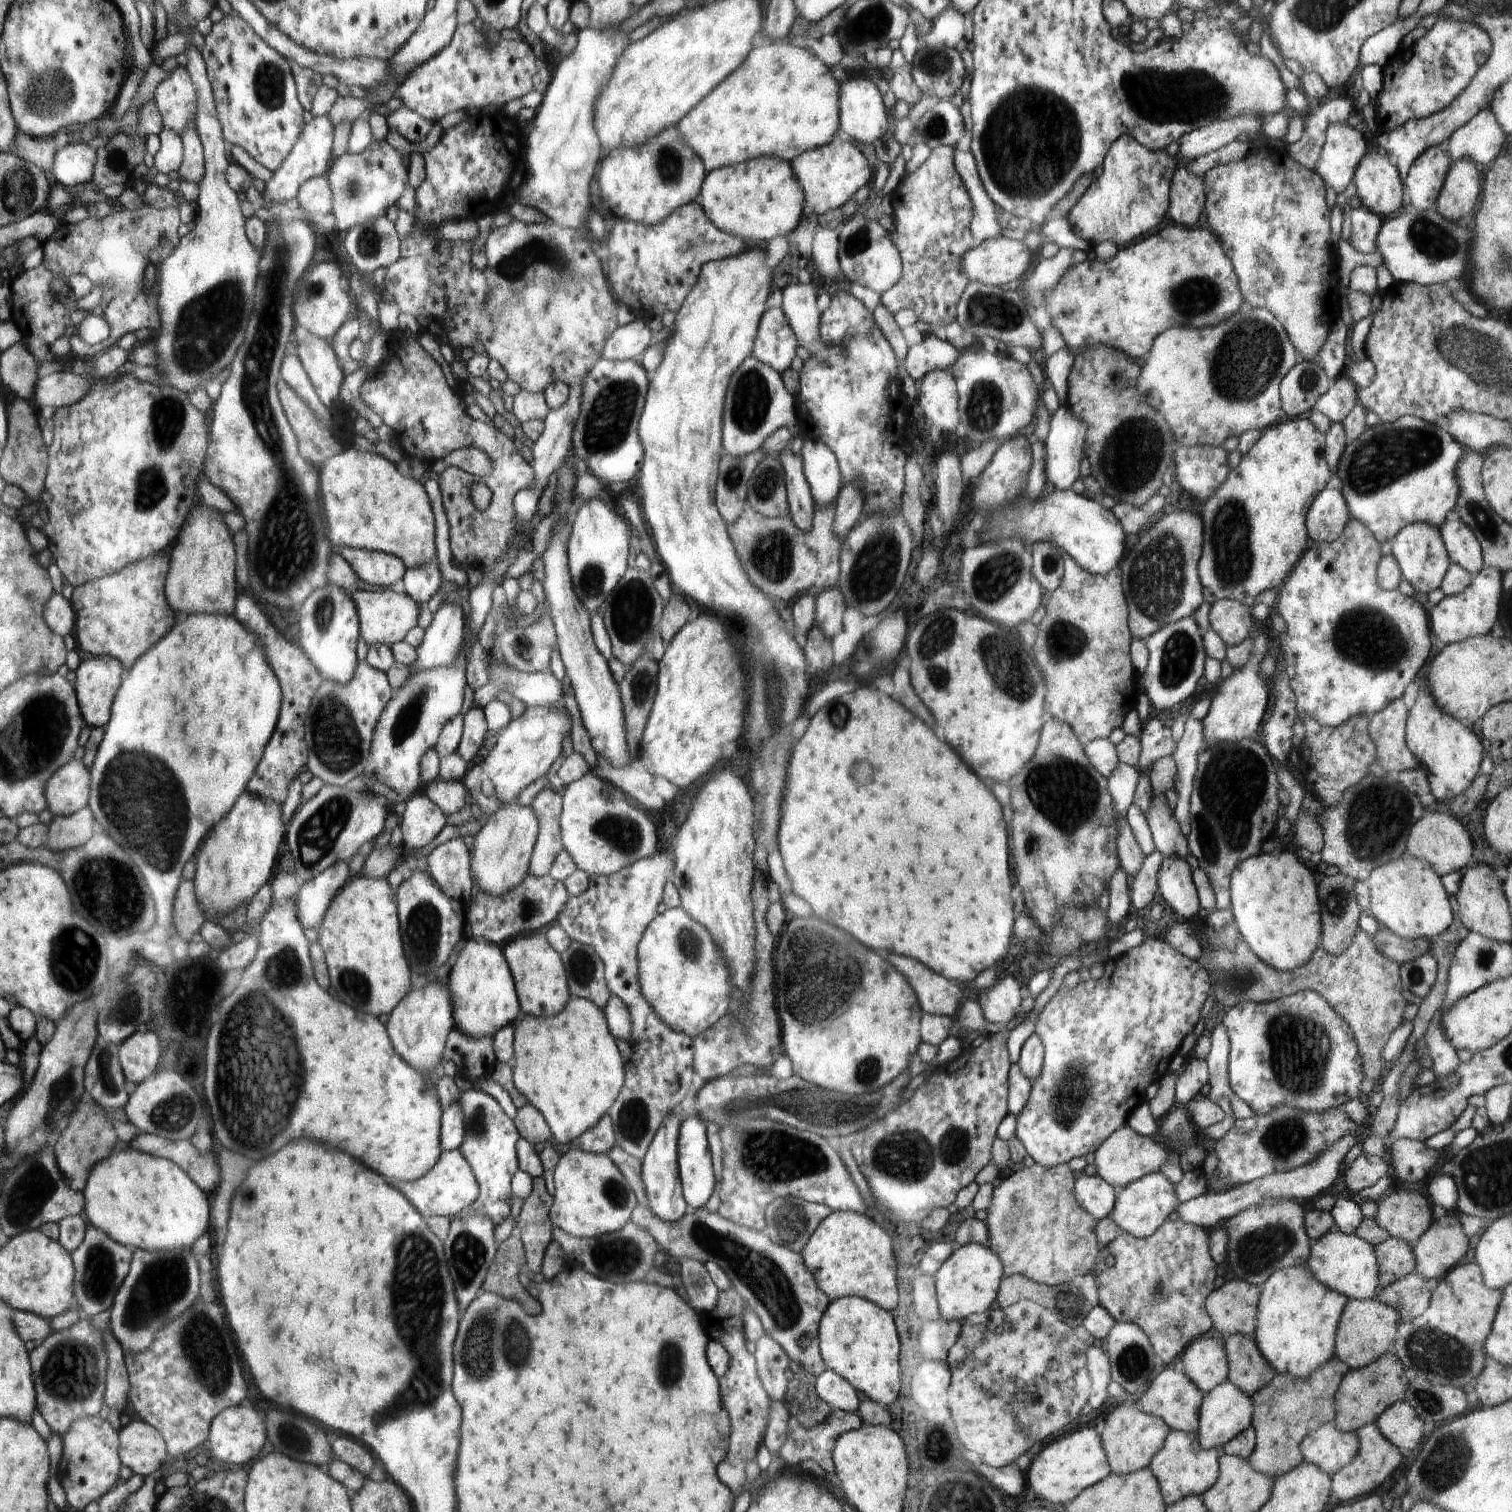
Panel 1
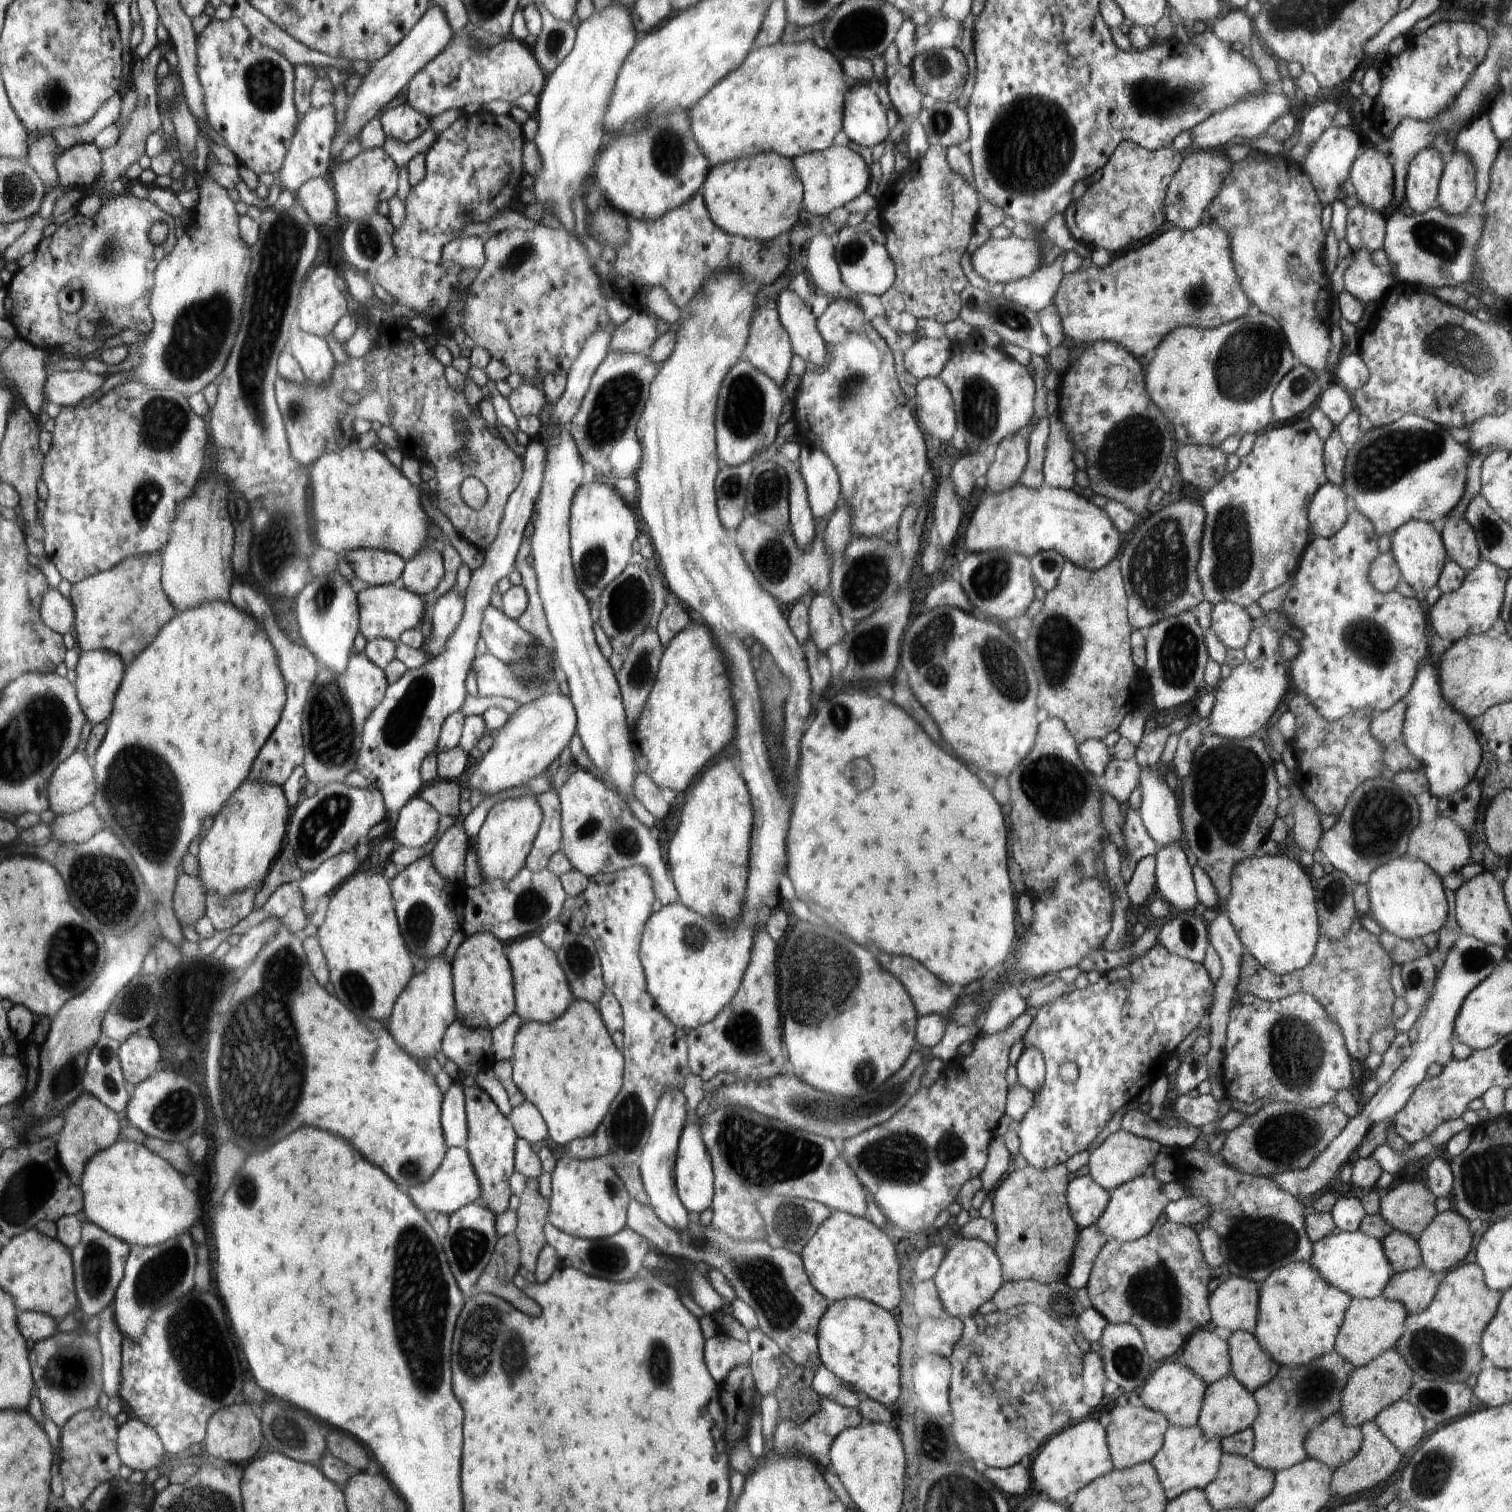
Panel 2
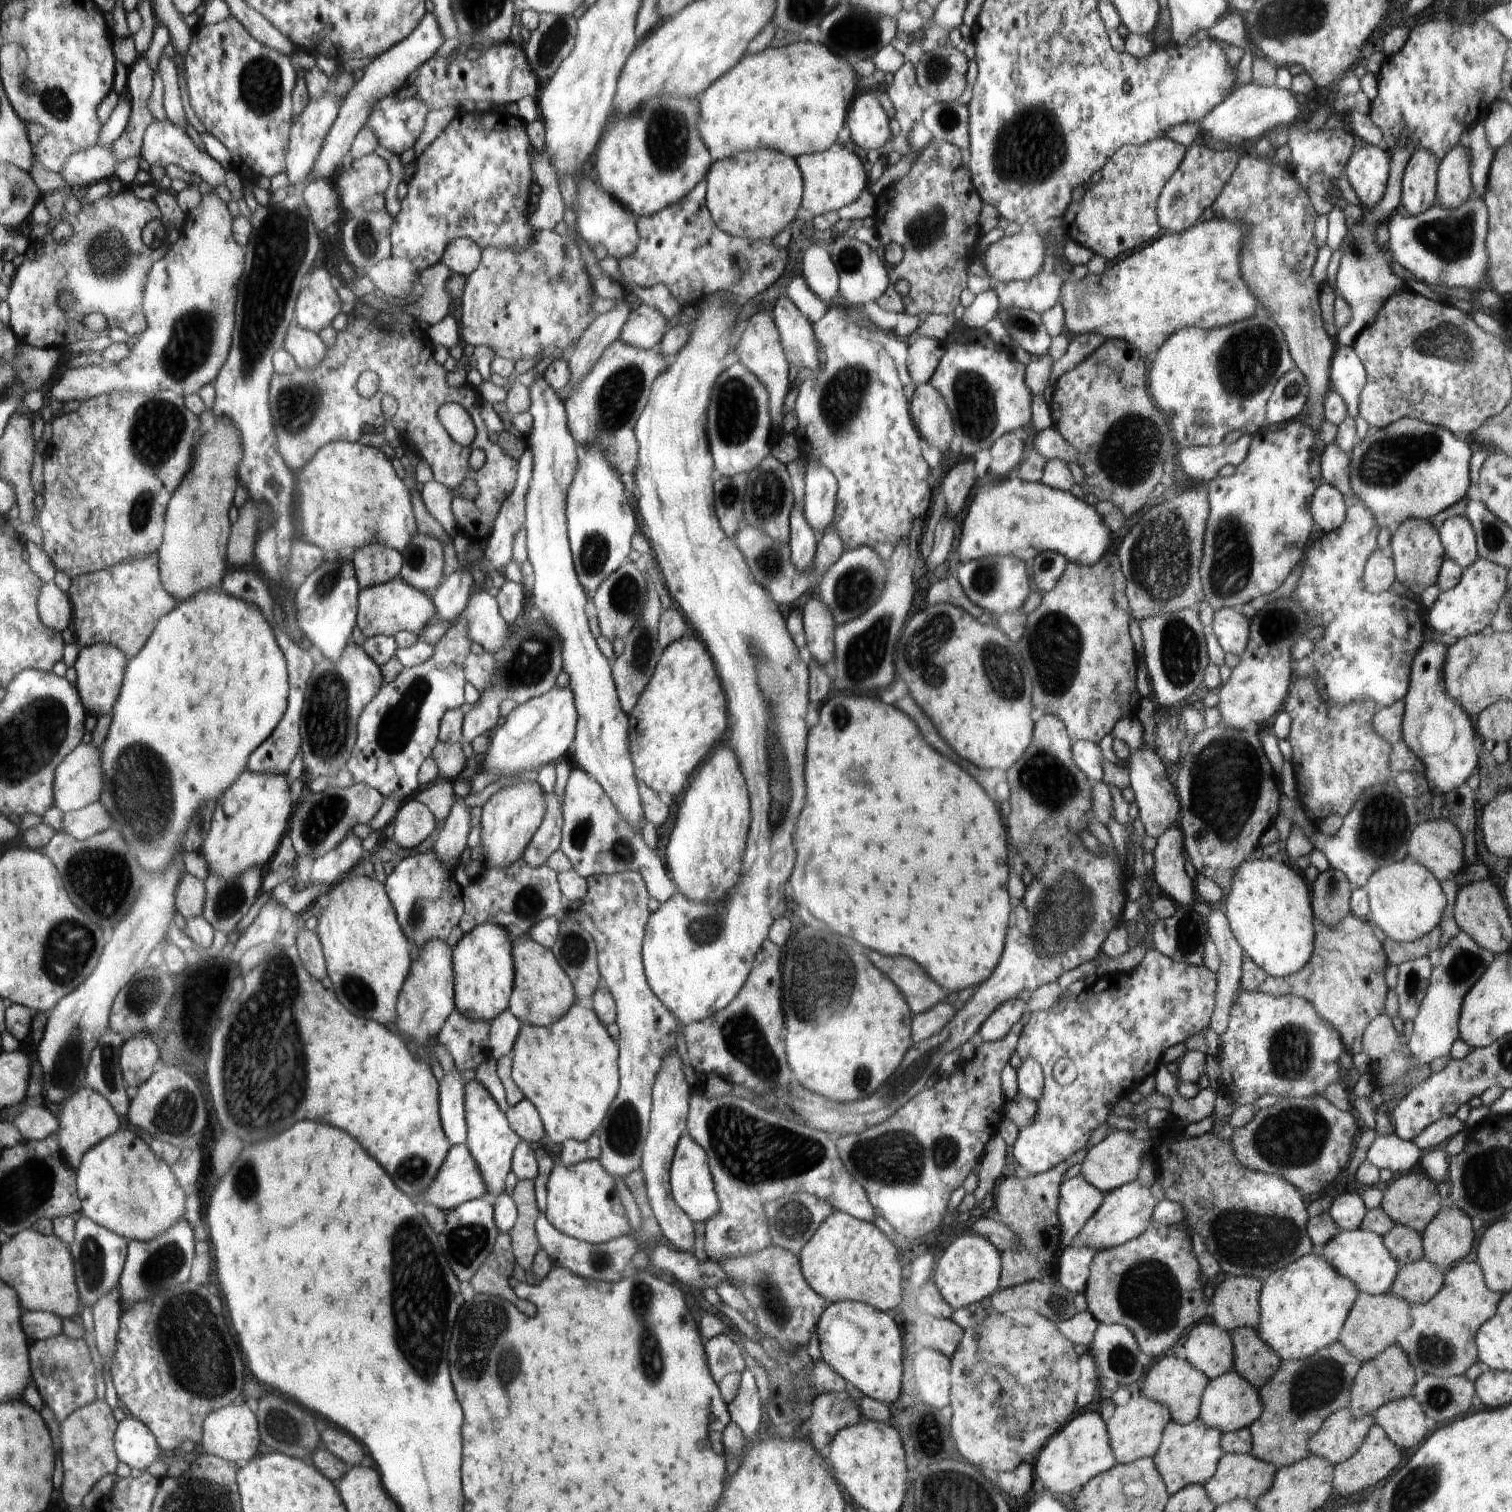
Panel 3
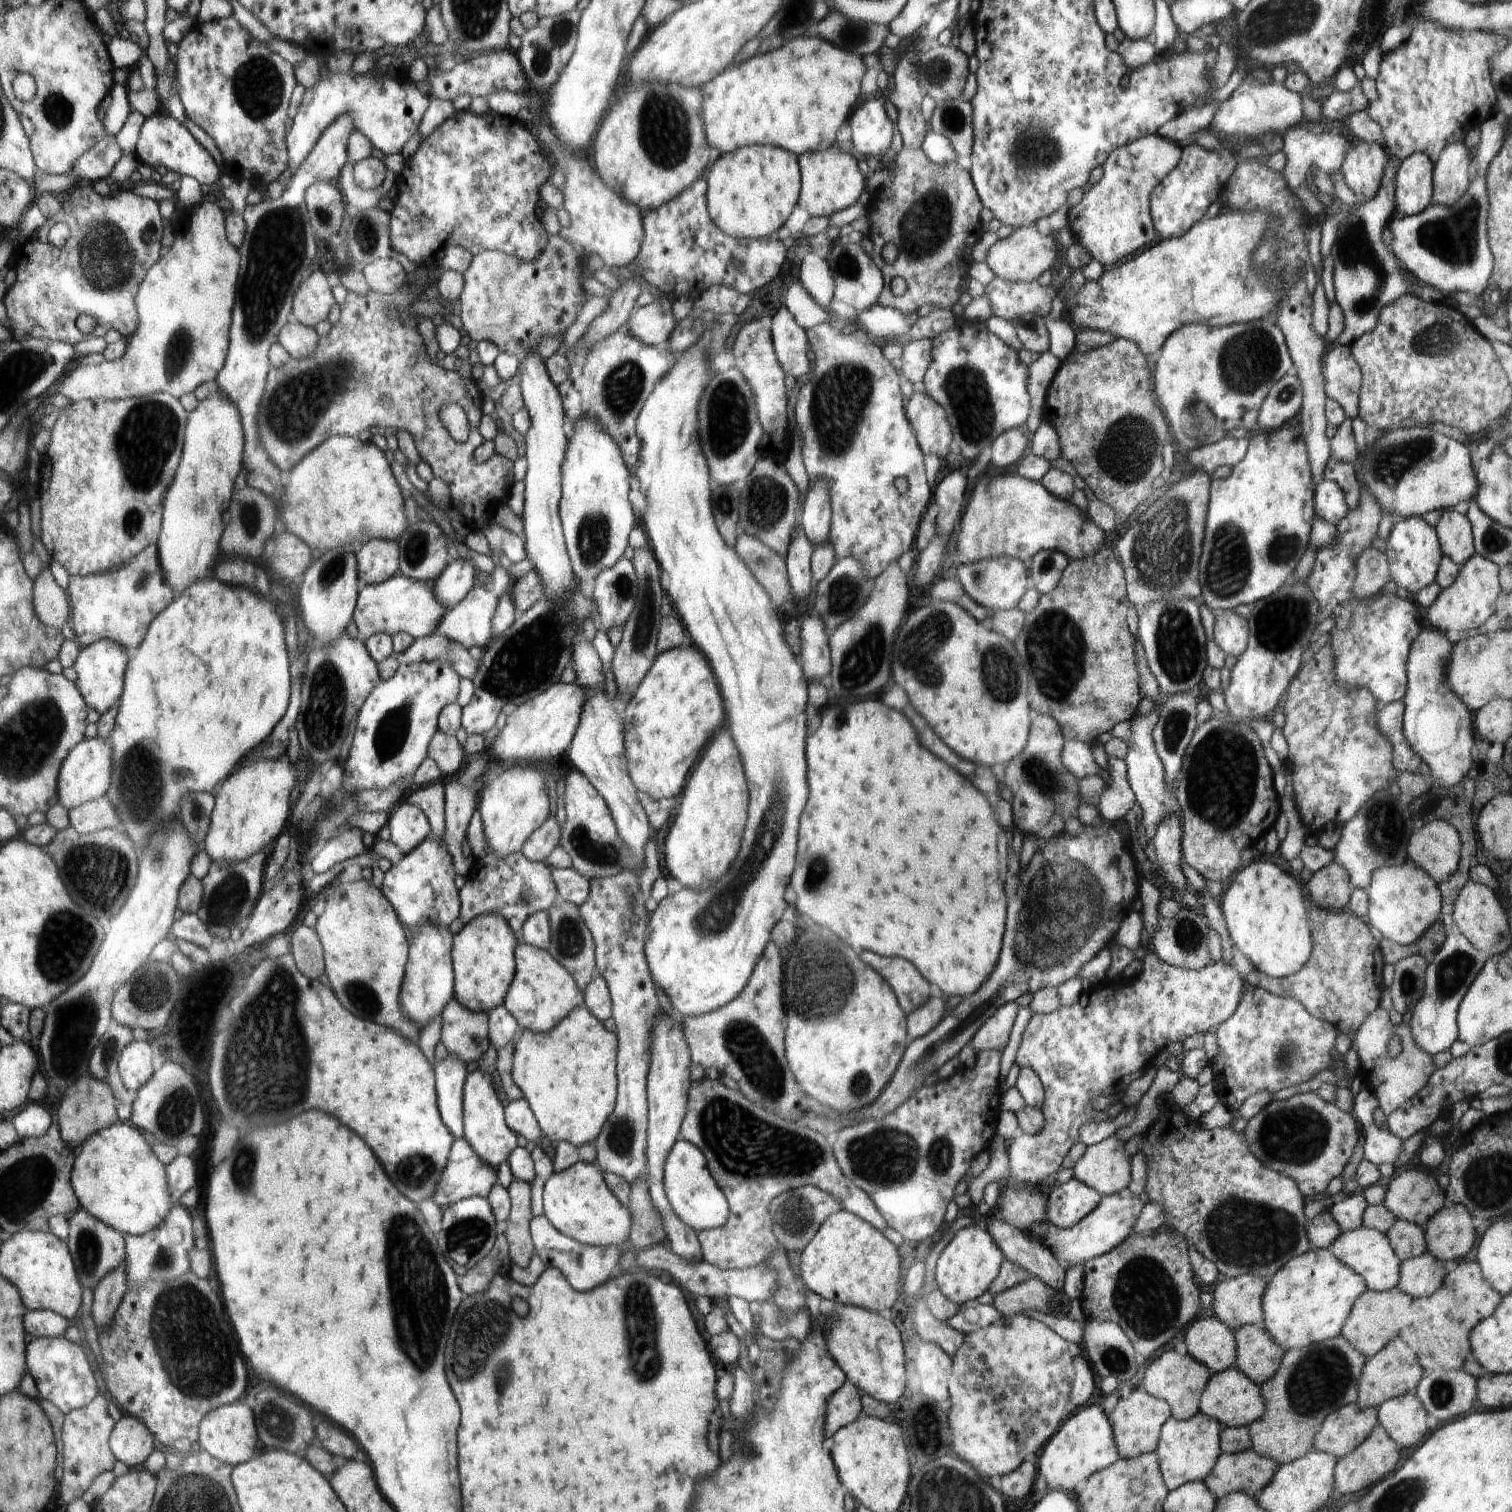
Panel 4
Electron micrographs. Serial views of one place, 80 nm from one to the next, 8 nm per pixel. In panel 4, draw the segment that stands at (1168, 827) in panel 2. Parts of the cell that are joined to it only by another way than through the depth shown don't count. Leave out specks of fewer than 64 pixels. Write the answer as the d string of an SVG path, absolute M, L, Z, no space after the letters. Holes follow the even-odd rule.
M1154 706L1152 712L1143 717L1141 714L1131 721L1132 734L1128 740L1127 755L1124 760L1127 764L1127 779L1130 788L1134 791L1136 802L1142 808L1142 820L1146 830L1146 838L1149 843L1157 831L1157 826L1167 815L1179 814L1179 804L1175 794L1167 789L1165 770L1161 758L1157 755L1153 741L1152 731L1158 720L1158 706Z

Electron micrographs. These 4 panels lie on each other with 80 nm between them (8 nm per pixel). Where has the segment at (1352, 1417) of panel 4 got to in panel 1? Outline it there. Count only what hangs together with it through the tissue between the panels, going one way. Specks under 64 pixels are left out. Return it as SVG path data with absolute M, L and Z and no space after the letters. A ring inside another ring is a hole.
M1330 1422L1308 1433L1302 1439L1300 1450L1304 1462L1315 1464L1332 1478L1355 1459L1358 1447L1359 1440L1355 1432L1340 1432Z

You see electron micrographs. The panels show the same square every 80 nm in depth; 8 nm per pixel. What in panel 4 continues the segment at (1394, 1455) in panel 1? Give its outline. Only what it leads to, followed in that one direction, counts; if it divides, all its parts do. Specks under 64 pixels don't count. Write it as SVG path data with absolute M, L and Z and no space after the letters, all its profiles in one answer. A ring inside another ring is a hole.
M1378 1423L1362 1444L1359 1444L1351 1453L1348 1453L1338 1460L1333 1476L1335 1478L1335 1487L1345 1497L1349 1496L1349 1494L1356 1494L1356 1492L1360 1492L1364 1488L1370 1488L1370 1485L1374 1485L1396 1470L1396 1464L1400 1460L1400 1448L1388 1436L1384 1427Z

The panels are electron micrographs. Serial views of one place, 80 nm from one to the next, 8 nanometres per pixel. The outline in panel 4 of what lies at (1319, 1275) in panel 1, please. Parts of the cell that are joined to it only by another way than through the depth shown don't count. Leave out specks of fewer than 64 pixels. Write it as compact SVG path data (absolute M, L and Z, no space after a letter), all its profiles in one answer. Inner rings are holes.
M1362 1226L1356 1230L1341 1231L1328 1249L1342 1264L1359 1274L1364 1279L1366 1288L1371 1291L1392 1290L1399 1283L1401 1260L1388 1237L1379 1230Z

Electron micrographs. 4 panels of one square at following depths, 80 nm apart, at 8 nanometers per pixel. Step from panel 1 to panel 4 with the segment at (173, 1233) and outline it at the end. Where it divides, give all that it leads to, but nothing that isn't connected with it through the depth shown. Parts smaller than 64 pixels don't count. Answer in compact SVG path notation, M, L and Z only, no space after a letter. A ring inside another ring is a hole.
M118 1120L116 1124L89 1137L78 1147L71 1174L72 1186L74 1186L81 1208L122 1234L142 1236L156 1230L168 1218L176 1202L173 1202L171 1198L166 1166L159 1157L152 1154L152 1149L144 1142L142 1134L134 1128L134 1125L130 1126L126 1124L126 1121Z

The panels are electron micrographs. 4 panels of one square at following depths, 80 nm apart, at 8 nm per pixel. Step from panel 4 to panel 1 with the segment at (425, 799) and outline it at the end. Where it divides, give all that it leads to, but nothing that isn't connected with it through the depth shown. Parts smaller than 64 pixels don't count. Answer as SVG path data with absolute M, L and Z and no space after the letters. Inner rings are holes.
M436 779L430 782L426 796L436 804L445 815L455 815L466 803L467 788L462 781L447 781Z

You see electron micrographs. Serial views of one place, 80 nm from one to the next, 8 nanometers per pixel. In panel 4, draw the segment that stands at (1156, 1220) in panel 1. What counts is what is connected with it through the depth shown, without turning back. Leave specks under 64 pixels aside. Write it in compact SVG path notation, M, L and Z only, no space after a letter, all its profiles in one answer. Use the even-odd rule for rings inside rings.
M1128 1187L1123 1188L1119 1193L1103 1196L1099 1205L1087 1214L1080 1222L1067 1229L1059 1229L1055 1224L1050 1222L1039 1223L1030 1228L1034 1238L1048 1247L1066 1267L1068 1265L1082 1265L1087 1260L1100 1256L1121 1242L1126 1240L1130 1233L1134 1233L1135 1224L1139 1214L1143 1211L1145 1204L1138 1198L1138 1195L1131 1192Z

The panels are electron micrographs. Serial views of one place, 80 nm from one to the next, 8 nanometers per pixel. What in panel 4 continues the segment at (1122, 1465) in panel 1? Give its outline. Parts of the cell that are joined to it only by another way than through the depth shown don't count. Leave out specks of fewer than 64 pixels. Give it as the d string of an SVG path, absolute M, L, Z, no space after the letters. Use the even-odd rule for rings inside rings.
M1134 1384L1130 1396L1126 1399L1120 1398L1108 1416L1119 1458L1131 1459L1155 1451L1162 1425L1170 1417L1172 1417L1171 1408L1165 1400L1149 1395L1141 1385Z

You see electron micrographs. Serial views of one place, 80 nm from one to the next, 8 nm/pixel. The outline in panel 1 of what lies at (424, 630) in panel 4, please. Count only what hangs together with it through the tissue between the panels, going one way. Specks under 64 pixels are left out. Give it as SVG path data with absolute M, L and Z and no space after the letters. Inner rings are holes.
M356 589L350 594L359 610L363 637L369 646L382 643L391 647L397 642L404 641L404 637L418 624L417 618L421 606L406 593L394 590L374 592L374 590Z

